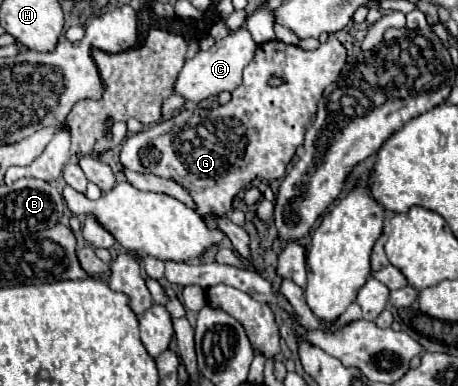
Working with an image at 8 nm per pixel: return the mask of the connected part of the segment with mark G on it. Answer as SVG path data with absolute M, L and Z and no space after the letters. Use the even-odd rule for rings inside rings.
M331 34L325 44L317 50L303 50L299 46L287 46L277 40L265 42L257 48L255 58L243 70L243 82L233 92L233 98L225 106L217 106L211 110L197 108L193 112L183 110L171 120L159 122L151 128L145 128L137 134L129 134L121 146L121 164L129 170L155 174L161 178L175 180L183 186L183 190L193 198L195 212L205 216L225 216L231 210L233 198L247 188L255 178L261 180L277 180L285 174L287 164L295 156L297 146L303 144L305 130L309 128L311 120L315 120L317 102L323 90L339 76L341 68L345 66L347 50L343 44ZM271 76L279 76L283 82L271 86Z

